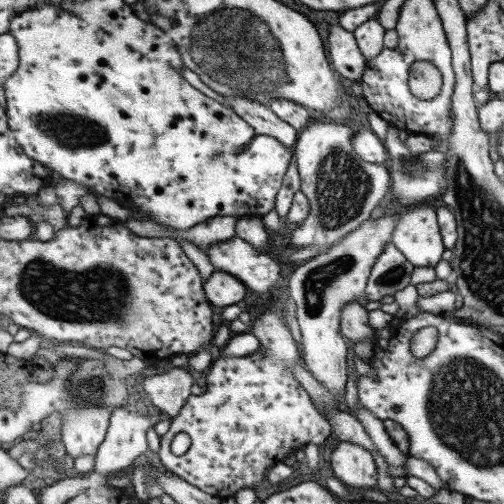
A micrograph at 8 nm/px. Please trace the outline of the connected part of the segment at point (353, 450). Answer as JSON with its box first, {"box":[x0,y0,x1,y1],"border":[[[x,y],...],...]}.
{"box":[330,441,377,488],"border":[[[339,441],[330,456],[333,476],[353,488],[374,488],[377,468],[372,454],[362,446]]]}

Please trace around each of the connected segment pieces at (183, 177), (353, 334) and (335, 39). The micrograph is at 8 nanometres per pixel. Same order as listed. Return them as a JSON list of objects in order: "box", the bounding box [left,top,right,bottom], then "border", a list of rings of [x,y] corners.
[{"box":[4,3,294,230],"border":[[[49,3],[40,4],[19,13],[15,19],[11,20],[8,33],[16,38],[19,45],[20,65],[18,71],[4,82],[4,96],[7,100],[6,113],[11,130],[29,158],[47,165],[49,169],[53,169],[62,177],[89,188],[95,195],[111,198],[129,210],[137,208],[145,212],[147,216],[151,216],[153,221],[176,230],[189,230],[193,226],[220,215],[262,218],[275,210],[277,194],[291,166],[294,150],[287,149],[287,146],[283,146],[278,138],[259,133],[254,126],[251,126],[251,123],[241,118],[230,106],[207,96],[183,78],[179,71],[135,51],[125,40],[103,30],[98,24],[87,22],[79,15]]]},{"box":[340,301,373,344],"border":[[[351,301],[341,310],[340,329],[343,336],[355,342],[372,344],[373,328],[368,325],[368,311],[360,301]]]},{"box":[327,24,366,81],"border":[[[338,24],[332,25],[327,34],[327,52],[333,70],[351,81],[359,81],[366,61],[357,48],[354,36]]]}]

